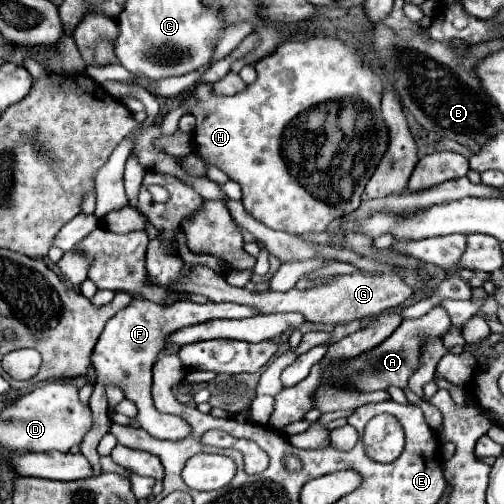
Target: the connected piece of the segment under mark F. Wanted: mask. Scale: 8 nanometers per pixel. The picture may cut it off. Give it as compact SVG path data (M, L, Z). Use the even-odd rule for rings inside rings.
M135 298L127 308L119 310L105 326L103 334L99 336L97 350L93 352L93 368L97 372L99 384L117 384L125 390L125 396L137 404L139 408L139 424L143 430L147 430L151 436L161 440L181 440L189 436L191 428L185 420L179 416L169 416L157 412L151 400L151 368L155 364L155 356L163 350L163 340L169 336L169 332L193 326L197 322L207 322L213 318L249 318L257 316L257 308L249 308L245 304L197 304L197 302L175 302L171 306L161 306L155 302L149 302L145 298Z

